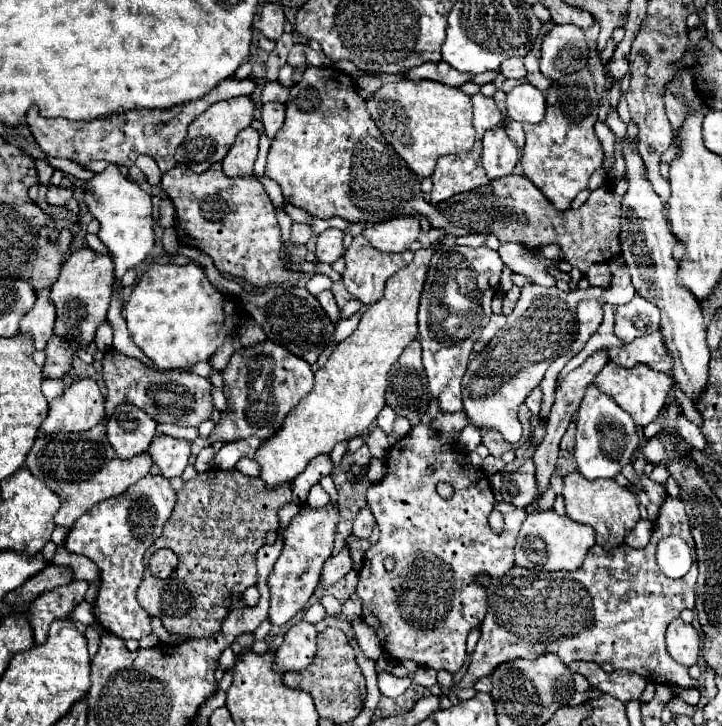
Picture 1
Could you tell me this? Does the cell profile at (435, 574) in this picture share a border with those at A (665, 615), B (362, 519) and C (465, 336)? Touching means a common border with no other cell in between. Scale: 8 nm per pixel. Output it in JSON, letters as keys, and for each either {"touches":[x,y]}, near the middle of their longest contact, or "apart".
{"A":{"touches":[485,590]},"B":{"touches":[371,513]},"C":{"touches":[450,412]}}

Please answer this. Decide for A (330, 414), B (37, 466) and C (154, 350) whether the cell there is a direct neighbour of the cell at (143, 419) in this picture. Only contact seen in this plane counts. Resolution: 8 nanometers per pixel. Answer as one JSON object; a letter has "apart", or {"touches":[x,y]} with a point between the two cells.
{"A":"apart","B":{"touches":[114,449]},"C":"apart"}

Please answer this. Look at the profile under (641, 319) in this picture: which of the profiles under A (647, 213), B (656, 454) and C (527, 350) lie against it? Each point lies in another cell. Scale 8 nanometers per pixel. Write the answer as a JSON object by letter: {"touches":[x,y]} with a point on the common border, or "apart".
{"A":{"touches":[655,305]},"B":"apart","C":{"touches":[627,302]}}

